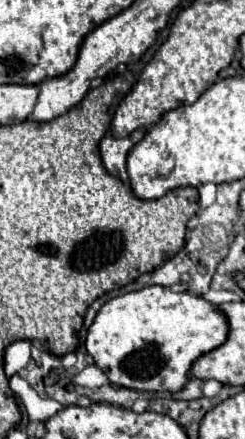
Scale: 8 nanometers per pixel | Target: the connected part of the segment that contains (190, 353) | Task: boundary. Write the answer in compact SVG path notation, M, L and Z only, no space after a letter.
M149 285L141 291L113 297L99 309L95 321L87 329L85 351L115 387L127 387L135 391L179 391L189 381L189 369L193 361L223 345L227 331L229 325L225 315L199 295L185 291L175 293L169 287Z

